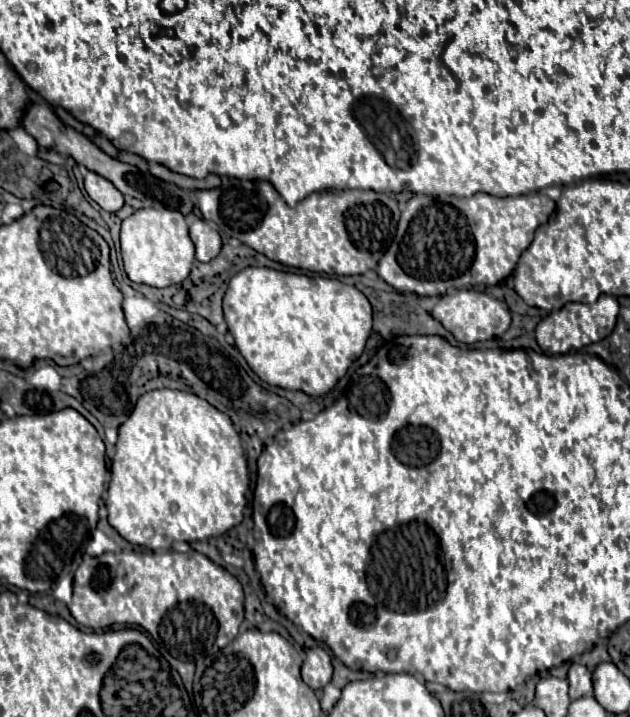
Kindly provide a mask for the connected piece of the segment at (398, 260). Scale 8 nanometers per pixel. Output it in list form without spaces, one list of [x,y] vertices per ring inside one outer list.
[[[416,194],[404,208],[394,244],[386,250],[378,262],[378,276],[400,292],[414,292],[418,296],[444,294],[448,288],[466,286],[494,286],[508,278],[520,258],[520,254],[530,246],[538,226],[546,224],[554,212],[554,202],[544,194],[524,194],[510,198],[496,198],[490,194],[474,194],[470,198],[432,198]]]

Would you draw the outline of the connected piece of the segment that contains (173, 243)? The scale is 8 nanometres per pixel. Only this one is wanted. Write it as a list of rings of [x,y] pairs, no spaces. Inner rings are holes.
[[[142,208],[121,224],[120,246],[124,270],[136,284],[166,288],[180,284],[194,264],[194,242],[188,234],[186,216],[170,208]]]

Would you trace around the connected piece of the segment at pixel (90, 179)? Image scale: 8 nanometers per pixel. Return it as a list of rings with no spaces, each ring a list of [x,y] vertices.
[[[88,172],[84,176],[84,188],[86,188],[88,196],[106,212],[118,212],[124,204],[122,192],[110,180],[106,180],[94,172]]]

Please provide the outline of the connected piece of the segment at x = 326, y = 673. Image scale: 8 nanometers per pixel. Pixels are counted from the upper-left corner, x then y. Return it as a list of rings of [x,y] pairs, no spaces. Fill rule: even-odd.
[[[322,648],[306,650],[306,658],[302,664],[302,680],[312,690],[322,690],[332,680],[332,662]]]

